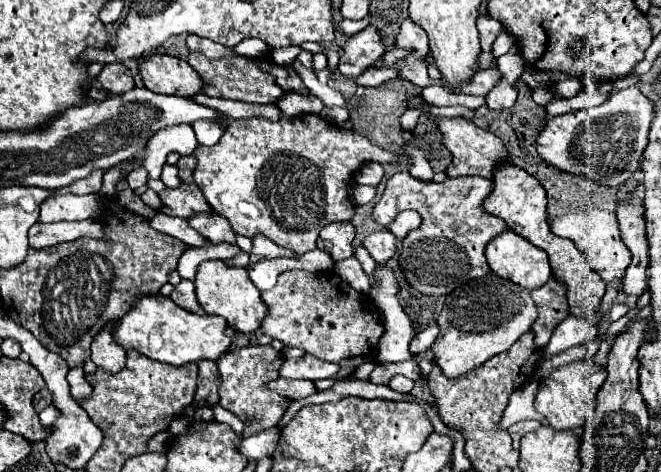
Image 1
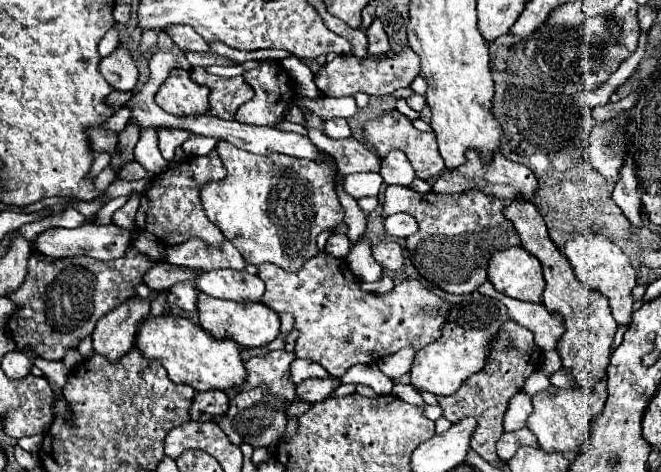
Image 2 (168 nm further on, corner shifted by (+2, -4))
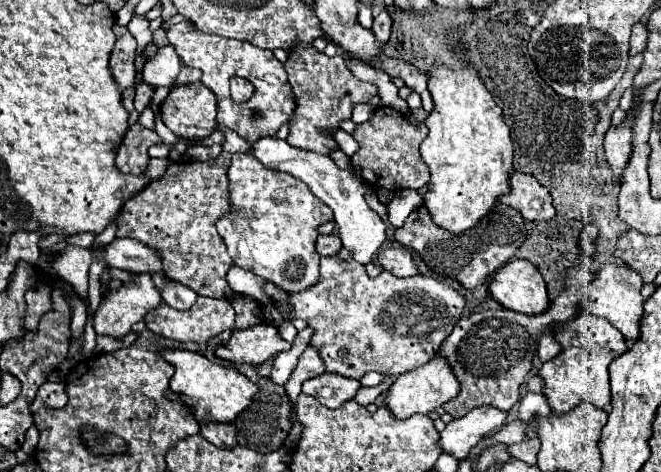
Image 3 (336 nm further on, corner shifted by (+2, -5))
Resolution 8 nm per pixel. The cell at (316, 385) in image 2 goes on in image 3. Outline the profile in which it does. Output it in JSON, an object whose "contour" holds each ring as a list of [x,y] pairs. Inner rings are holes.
{"contour":[[[324,373],[324,375],[318,375],[314,379],[308,379],[302,385],[302,391],[306,395],[312,395],[314,399],[318,399],[318,403],[322,403],[324,407],[338,409],[342,403],[354,399],[360,387],[362,385],[360,385],[358,379],[350,379],[350,377],[344,377],[344,375],[338,375],[338,373]],[[324,387],[330,387],[328,397],[324,397],[320,393],[320,389],[324,389]]]}

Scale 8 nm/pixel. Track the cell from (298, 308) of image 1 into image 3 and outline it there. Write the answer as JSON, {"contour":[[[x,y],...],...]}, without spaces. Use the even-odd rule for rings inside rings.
{"contour":[[[340,249],[338,255],[320,259],[320,283],[310,287],[310,291],[290,295],[290,303],[292,319],[304,319],[314,329],[310,345],[318,347],[326,371],[362,379],[370,371],[398,377],[426,365],[462,317],[466,299],[454,287],[434,277],[416,275],[410,279],[400,279],[382,271],[378,277],[370,279],[364,267],[352,259],[352,253],[348,249]]]}

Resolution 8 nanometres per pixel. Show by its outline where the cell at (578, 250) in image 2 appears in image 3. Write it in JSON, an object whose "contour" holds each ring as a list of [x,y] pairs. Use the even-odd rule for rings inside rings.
{"contour":[[[602,265],[598,271],[598,279],[590,283],[588,287],[588,297],[586,297],[586,309],[594,313],[596,317],[602,317],[624,335],[626,341],[638,339],[640,337],[640,321],[644,315],[644,297],[640,293],[642,289],[642,277],[634,271],[630,271],[624,265]]]}

